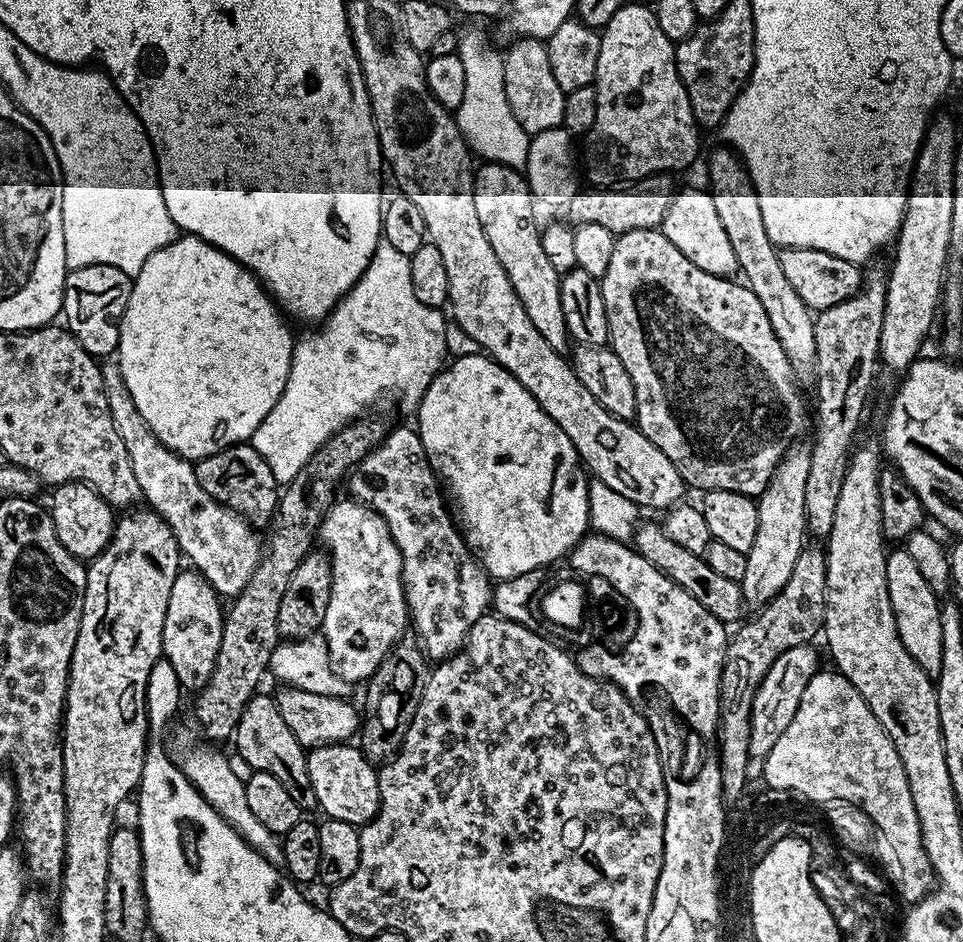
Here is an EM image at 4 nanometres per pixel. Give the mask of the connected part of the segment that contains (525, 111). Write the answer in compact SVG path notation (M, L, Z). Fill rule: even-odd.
M527 38L517 39L515 43L516 45L509 50L508 56L506 52L503 57L506 98L510 102L514 118L529 134L561 127L564 122L566 93L558 86L558 82L554 82L547 47L541 41Z

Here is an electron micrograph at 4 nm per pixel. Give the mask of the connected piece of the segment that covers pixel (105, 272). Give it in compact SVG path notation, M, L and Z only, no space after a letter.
M95 264L69 271L64 280L64 307L62 320L67 331L91 356L103 358L117 351L120 346L120 320L124 317L126 302L130 298L133 277L122 274L114 266Z

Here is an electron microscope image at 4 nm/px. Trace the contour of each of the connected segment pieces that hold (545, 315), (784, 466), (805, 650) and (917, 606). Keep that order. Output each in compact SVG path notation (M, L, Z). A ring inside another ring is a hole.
M491 162L474 176L474 210L478 210L478 222L482 222L482 230L486 230L486 239L494 254L498 254L498 262L502 262L502 270L510 278L510 286L514 286L514 294L522 302L530 322L534 322L538 334L550 342L554 351L567 353L570 348L570 337L566 326L566 314L562 314L562 298L560 297L561 273L550 266L550 258L546 258L546 250L542 250L540 228L536 224L536 216L532 213L534 197L528 188L528 182L517 169L508 168L505 164Z
M793 447L780 459L766 490L756 500L758 535L754 538L754 546L750 546L746 553L746 574L738 582L742 598L749 609L765 608L778 594L778 590L790 582L794 562L798 562L798 554L802 554L806 547L806 474L810 474L810 451L807 447Z
M799 644L786 650L786 654L779 656L774 666L770 666L766 678L762 678L750 710L750 754L753 761L763 761L770 750L774 750L774 742L782 738L786 726L790 726L794 719L798 702L802 700L802 693L806 690L806 682L810 682L810 678L814 678L821 667L820 656L814 649L812 644Z
M906 550L889 551L886 562L886 582L890 594L890 606L894 610L894 618L898 626L898 638L902 638L902 646L922 666L922 670L935 678L942 666L942 624L940 622L941 601L926 578L918 570L914 558Z

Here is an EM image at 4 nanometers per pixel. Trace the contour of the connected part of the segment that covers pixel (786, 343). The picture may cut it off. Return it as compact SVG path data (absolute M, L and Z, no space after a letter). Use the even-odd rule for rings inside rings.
M731 147L716 148L708 156L708 180L710 191L714 198L714 206L718 209L718 218L722 221L722 227L726 230L726 238L730 238L730 247L736 255L736 267L742 273L748 289L755 294L758 302L762 302L762 310L766 310L766 318L770 318L770 326L774 326L774 334L778 334L778 342L782 342L782 350L786 358L790 358L792 367L797 373L811 373L816 363L814 354L814 313L811 308L798 298L786 274L782 271L782 262L777 245L773 244L770 234L766 234L766 226L762 223L762 206L758 206L758 194L752 184L752 175L744 167L743 160L736 155Z

